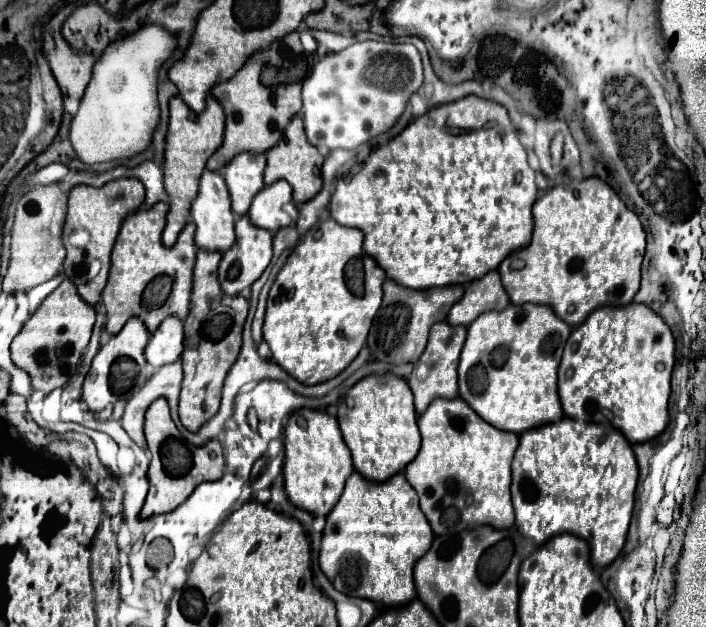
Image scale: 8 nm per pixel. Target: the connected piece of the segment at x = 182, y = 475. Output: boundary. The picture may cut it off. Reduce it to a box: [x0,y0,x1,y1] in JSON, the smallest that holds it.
[142,398,224,516]

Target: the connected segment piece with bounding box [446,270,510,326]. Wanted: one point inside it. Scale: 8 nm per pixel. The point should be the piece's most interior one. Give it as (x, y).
(487, 293)

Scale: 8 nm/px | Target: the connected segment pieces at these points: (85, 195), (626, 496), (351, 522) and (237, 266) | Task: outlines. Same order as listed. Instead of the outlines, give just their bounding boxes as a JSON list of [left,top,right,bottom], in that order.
[[64,178,144,304],[512,416,638,566],[320,472,434,606],[218,216,272,294]]

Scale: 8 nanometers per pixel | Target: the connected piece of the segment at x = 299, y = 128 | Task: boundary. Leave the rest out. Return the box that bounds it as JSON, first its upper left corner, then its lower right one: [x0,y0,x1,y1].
[264,116,324,204]

